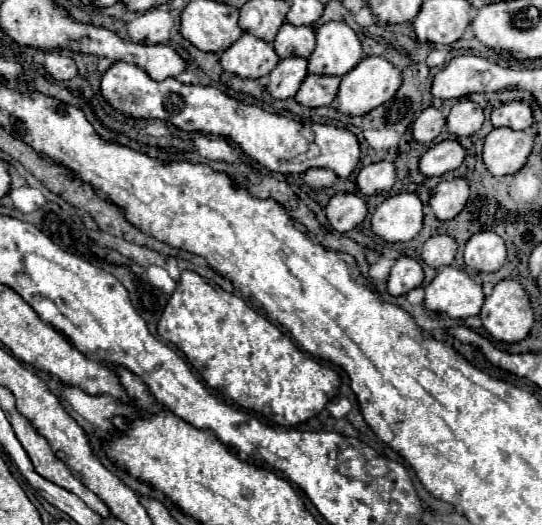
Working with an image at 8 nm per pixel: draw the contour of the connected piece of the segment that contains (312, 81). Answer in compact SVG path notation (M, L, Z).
M309 74L303 80L299 92L295 94L295 100L307 108L329 106L337 96L339 82L341 82L341 78L337 78L337 76L313 76L313 74Z

